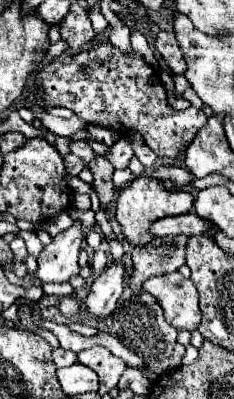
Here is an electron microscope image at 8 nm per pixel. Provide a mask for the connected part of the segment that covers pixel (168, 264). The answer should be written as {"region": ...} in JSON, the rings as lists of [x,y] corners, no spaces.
{"region":[[[186,236],[154,238],[154,242],[134,248],[132,250],[134,272],[130,278],[130,288],[138,294],[142,292],[142,282],[146,282],[146,278],[176,272],[184,264],[186,240],[188,240]]]}

